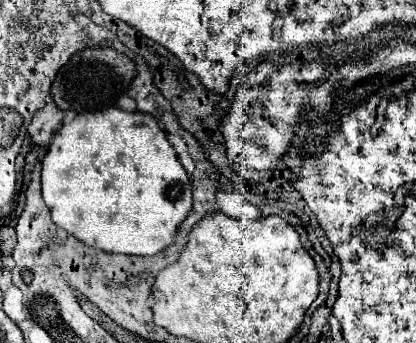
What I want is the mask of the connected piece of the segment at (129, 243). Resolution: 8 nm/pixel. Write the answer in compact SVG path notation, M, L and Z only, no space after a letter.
M116 106L104 108L100 112L80 112L80 114L76 114L76 118L70 124L62 124L60 132L56 132L56 136L52 138L52 144L46 152L46 156L42 158L42 196L44 196L46 206L52 212L52 220L60 228L64 228L68 234L82 240L86 246L92 246L92 248L98 248L104 252L138 254L138 256L152 256L152 254L158 254L162 248L166 248L174 240L174 232L176 232L178 224L188 216L188 212L192 208L192 188L190 188L188 174L182 168L182 164L178 162L178 156L176 156L174 148L170 146L166 132L158 126L156 118L152 114L142 114L142 112L124 112Z

